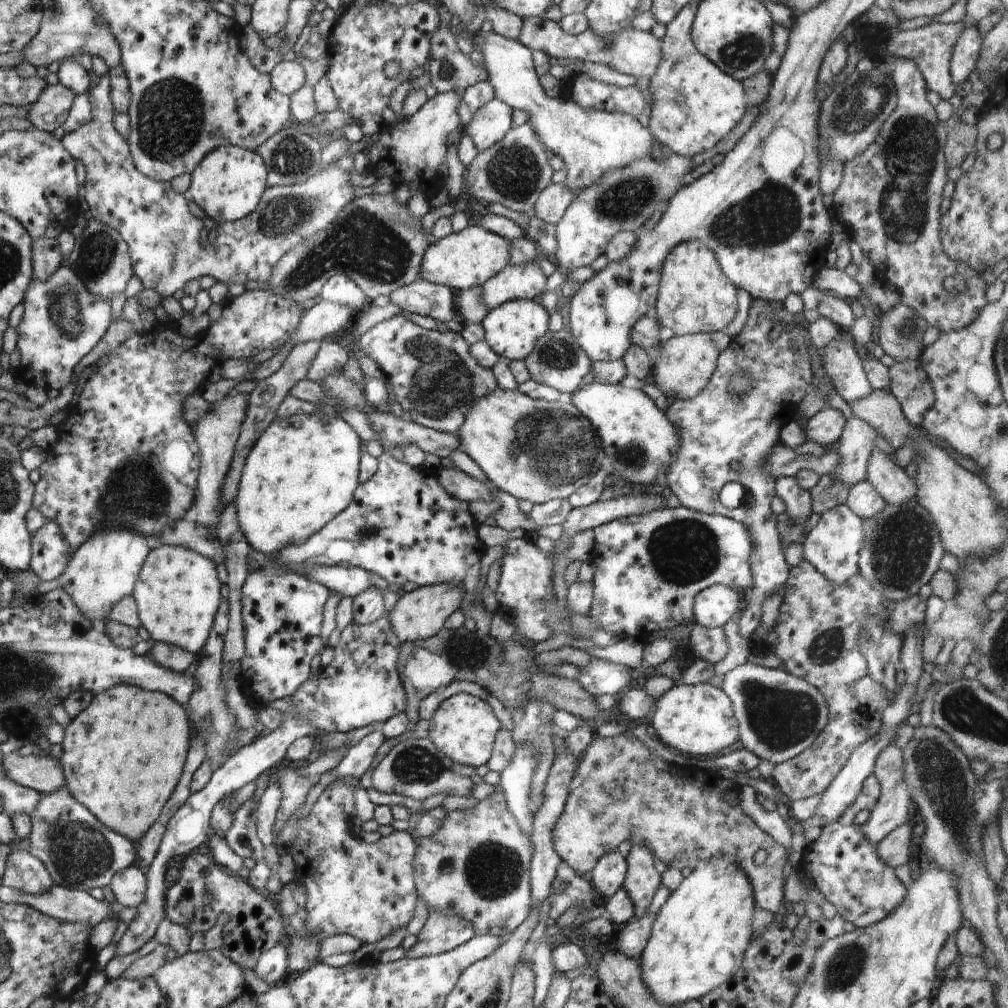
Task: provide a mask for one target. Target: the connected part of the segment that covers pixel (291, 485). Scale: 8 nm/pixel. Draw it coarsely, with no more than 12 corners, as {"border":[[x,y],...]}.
{"border":[[276,417],[233,500],[250,548],[305,543],[352,502],[361,438]]}

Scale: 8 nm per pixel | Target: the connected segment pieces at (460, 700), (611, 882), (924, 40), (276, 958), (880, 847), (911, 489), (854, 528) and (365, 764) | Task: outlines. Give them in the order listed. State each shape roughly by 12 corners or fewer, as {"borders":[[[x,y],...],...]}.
{"borders":[[[443,700],[429,738],[454,764],[490,760],[500,722],[486,700]],[[618,850],[601,856],[591,884],[611,897],[623,882],[627,859]],[[974,22],[892,31],[883,52],[915,62],[927,90],[949,100],[959,36]],[[278,943],[262,953],[254,974],[274,986],[289,976],[287,948]],[[913,822],[887,834],[878,858],[893,869],[908,862]],[[875,449],[867,481],[886,503],[916,501],[909,470]],[[838,505],[802,539],[803,558],[841,587],[858,573],[861,518]],[[380,727],[349,749],[338,777],[365,779],[385,740]]]}

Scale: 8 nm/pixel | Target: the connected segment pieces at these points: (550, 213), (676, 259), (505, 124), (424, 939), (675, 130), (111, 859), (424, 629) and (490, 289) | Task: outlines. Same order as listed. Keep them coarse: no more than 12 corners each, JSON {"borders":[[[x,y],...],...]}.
{"borders":[[[550,183],[534,214],[556,226],[575,195],[564,183]],[[700,241],[661,268],[656,319],[675,335],[727,332],[738,288]],[[494,97],[478,108],[464,134],[479,153],[512,128],[513,108]],[[429,911],[412,959],[439,955],[475,935],[458,915]],[[697,4],[666,25],[649,130],[688,158],[749,108],[743,83],[691,37]],[[66,785],[40,793],[11,849],[90,892],[134,864],[124,835]],[[424,585],[387,613],[399,641],[421,643],[464,604],[464,587]],[[537,263],[506,265],[481,287],[488,311],[540,299],[548,278]]]}

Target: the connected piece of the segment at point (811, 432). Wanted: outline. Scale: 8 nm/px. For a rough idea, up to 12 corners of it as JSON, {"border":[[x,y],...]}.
{"border":[[826,406],[807,421],[806,438],[829,449],[846,419]]}

